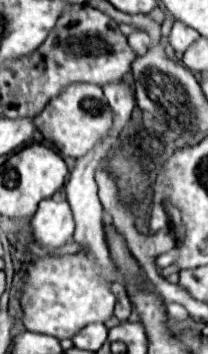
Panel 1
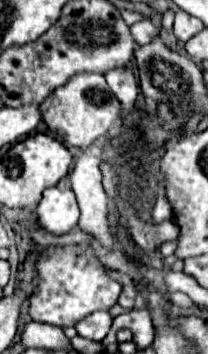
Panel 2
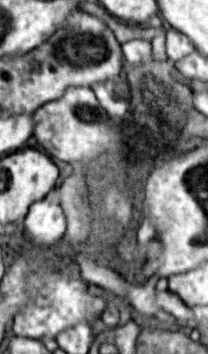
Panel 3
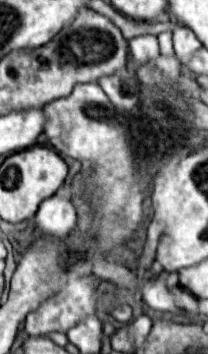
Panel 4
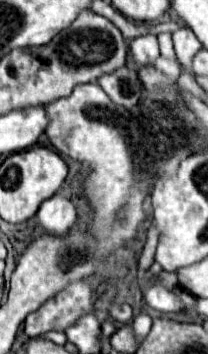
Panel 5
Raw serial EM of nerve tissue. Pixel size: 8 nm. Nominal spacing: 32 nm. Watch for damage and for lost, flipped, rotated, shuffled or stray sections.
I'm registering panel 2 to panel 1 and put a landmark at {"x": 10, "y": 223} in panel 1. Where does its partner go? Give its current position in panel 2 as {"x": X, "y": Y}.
{"x": 14, "y": 212}

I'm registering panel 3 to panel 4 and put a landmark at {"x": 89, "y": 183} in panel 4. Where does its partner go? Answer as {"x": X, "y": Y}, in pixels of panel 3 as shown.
{"x": 80, "y": 187}

